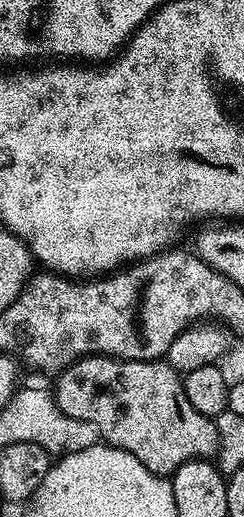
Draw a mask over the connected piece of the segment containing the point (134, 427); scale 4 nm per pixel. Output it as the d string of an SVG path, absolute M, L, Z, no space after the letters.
M85 355L55 376L54 398L66 417L87 419L98 429L101 440L109 447L121 447L138 457L155 475L171 476L191 459L208 459L217 454L218 429L209 416L198 413L184 392L181 372L160 359L113 359L111 355Z

